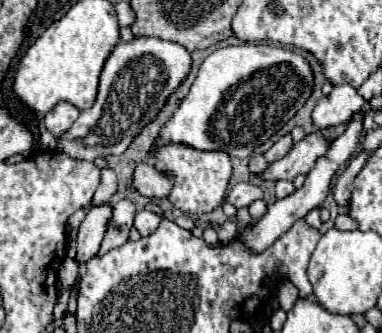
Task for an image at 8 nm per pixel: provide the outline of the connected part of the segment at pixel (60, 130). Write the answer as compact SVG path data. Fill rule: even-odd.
M59 103L57 107L53 107L53 111L49 111L49 115L45 115L43 123L57 139L61 139L71 129L77 117L79 111L75 107L69 107L69 103Z

